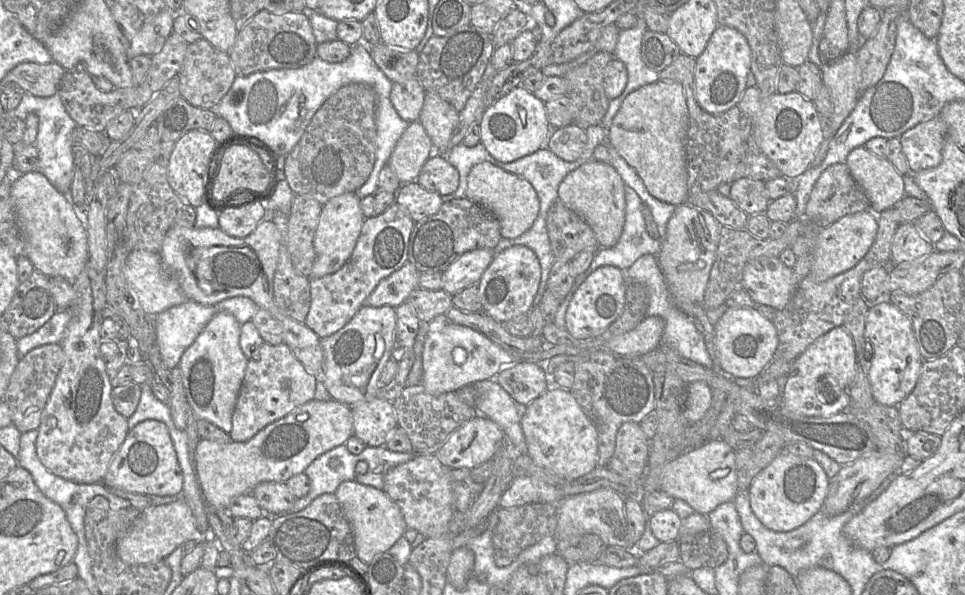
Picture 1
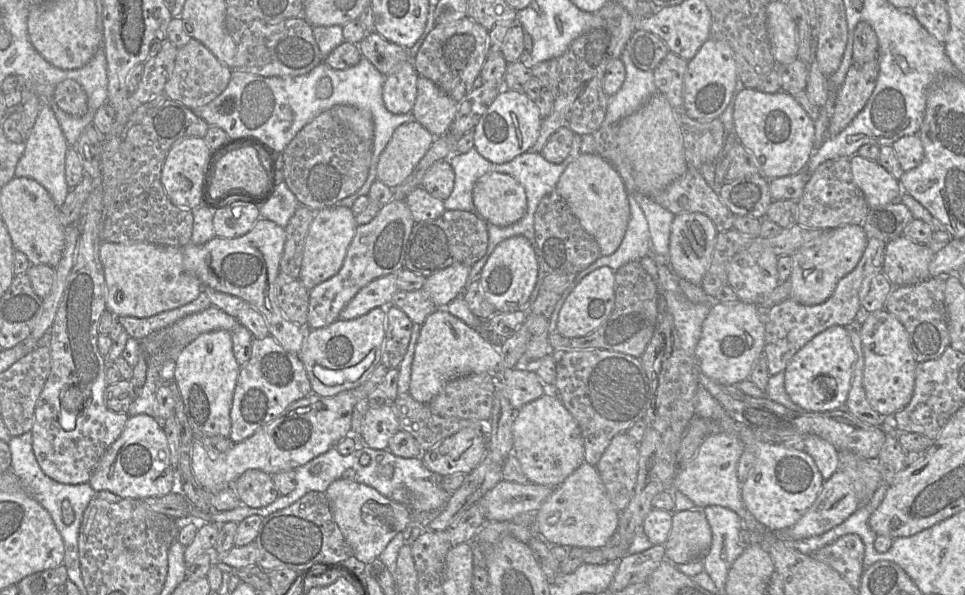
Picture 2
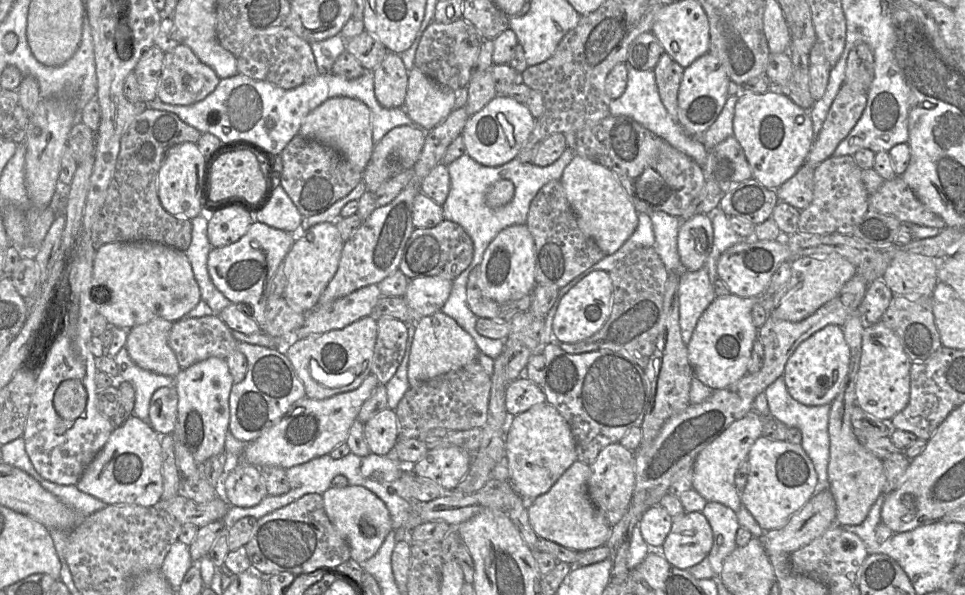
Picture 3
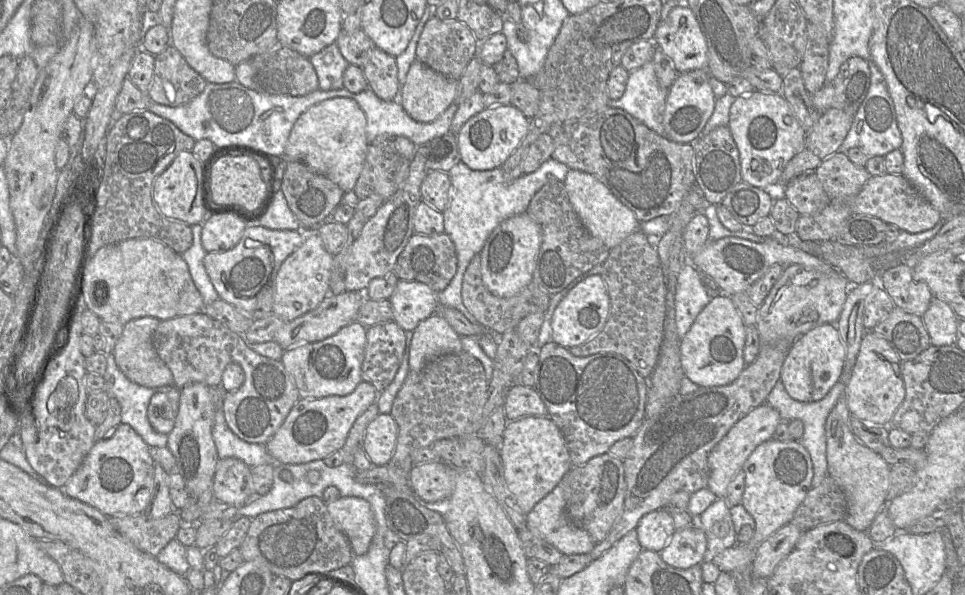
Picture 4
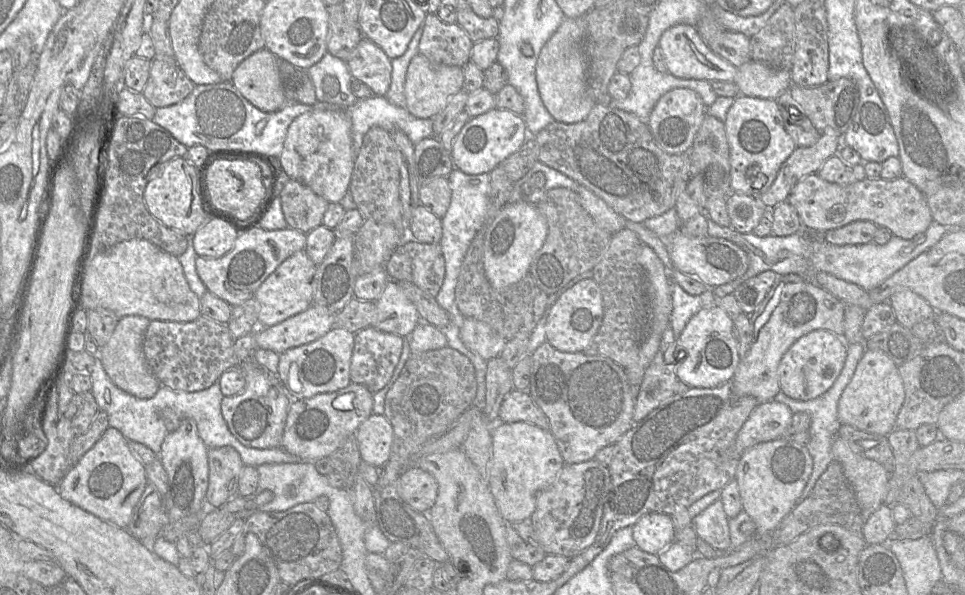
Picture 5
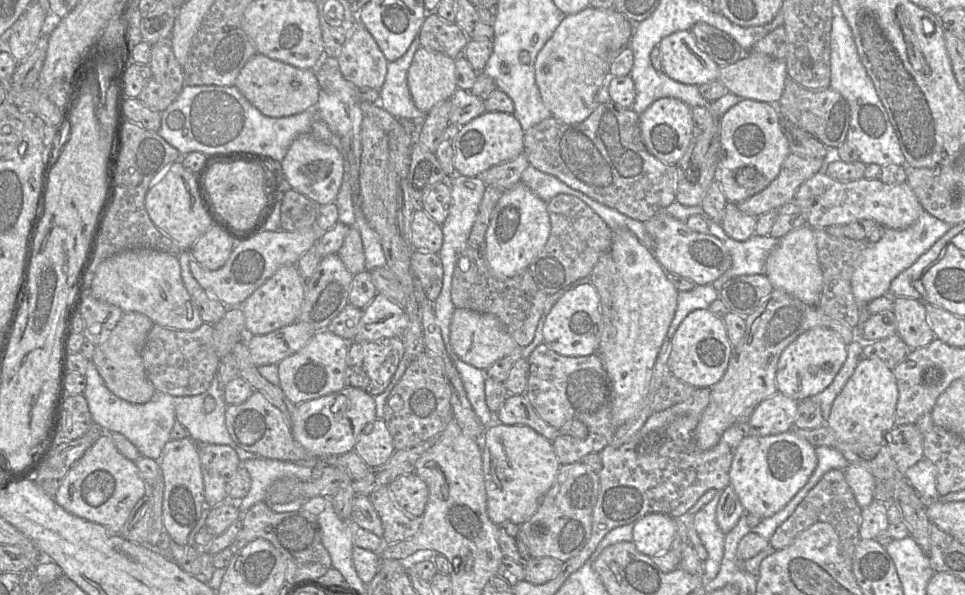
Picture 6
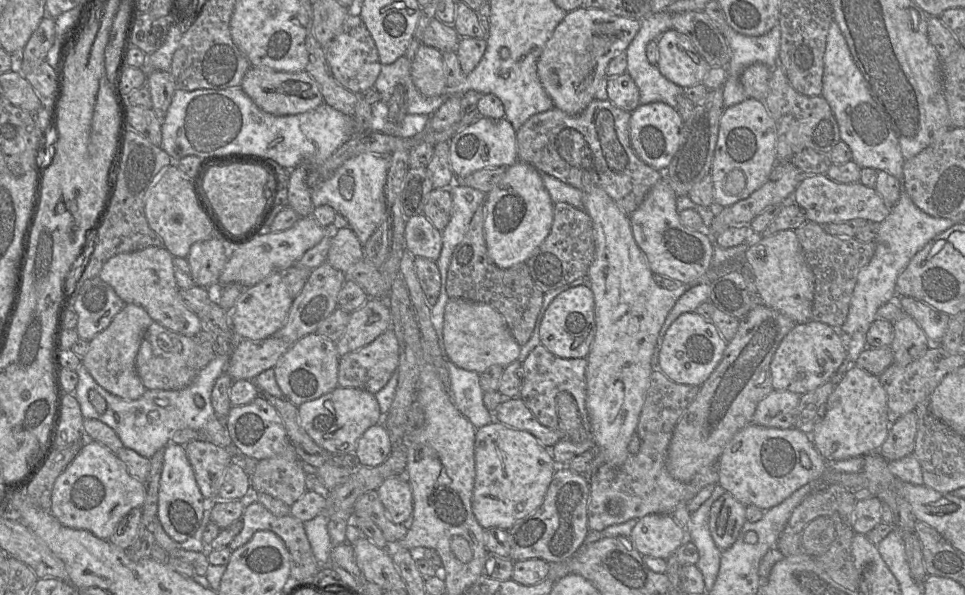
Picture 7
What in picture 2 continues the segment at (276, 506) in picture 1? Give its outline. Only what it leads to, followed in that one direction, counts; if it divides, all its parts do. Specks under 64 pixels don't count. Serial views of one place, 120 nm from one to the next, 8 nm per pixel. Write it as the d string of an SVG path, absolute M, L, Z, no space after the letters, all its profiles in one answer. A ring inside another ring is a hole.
M258 469L246 470L232 486L241 505L251 508L265 507L281 496L273 483L272 475Z

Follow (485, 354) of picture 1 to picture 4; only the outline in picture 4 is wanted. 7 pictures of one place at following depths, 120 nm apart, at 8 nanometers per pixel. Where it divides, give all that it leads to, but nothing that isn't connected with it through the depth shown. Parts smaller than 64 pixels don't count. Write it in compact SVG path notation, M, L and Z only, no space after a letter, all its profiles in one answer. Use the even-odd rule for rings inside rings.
M439 313L422 320L413 331L409 370L418 371L431 359L462 351L461 336Z

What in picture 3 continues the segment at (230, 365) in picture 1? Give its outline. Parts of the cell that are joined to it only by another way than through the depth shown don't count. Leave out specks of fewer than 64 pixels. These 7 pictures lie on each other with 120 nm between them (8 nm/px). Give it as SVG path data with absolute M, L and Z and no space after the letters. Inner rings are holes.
M210 357L181 369L175 377L178 414L175 430L172 433L174 447L176 441L180 442L197 464L225 450L225 437L230 422L229 396L233 384L226 359L218 357Z

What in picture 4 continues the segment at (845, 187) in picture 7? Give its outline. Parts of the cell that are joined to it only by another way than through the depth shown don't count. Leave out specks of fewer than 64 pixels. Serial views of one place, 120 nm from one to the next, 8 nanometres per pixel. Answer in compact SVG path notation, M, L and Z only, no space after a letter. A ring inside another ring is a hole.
M806 172L791 180L784 189L785 199L800 215L819 213L829 198L815 172ZM886 173L871 176L863 185L853 202L853 214L877 217L909 233L920 233L932 229L941 220L942 213L933 207L903 174Z

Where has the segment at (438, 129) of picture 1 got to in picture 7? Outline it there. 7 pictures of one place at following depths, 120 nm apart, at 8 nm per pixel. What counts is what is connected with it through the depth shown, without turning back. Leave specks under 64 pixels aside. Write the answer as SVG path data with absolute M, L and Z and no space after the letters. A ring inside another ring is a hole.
M421 44L412 60L411 77L424 96L438 96L446 92L446 76L442 52Z

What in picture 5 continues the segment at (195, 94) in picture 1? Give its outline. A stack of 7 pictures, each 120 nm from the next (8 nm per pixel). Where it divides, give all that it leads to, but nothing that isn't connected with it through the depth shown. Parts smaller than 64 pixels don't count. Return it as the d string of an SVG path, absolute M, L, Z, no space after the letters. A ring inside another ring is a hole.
M155 55L142 94L154 107L159 108L182 101L194 87L195 84L180 68L175 57Z

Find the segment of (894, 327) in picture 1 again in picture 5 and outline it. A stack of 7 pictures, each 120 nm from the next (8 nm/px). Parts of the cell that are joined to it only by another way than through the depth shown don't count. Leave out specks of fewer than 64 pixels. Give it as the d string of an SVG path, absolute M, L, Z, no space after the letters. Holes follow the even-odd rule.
M864 351L852 379L838 401L838 419L856 429L887 436L896 427L897 415L903 405L905 391L898 366L882 351Z

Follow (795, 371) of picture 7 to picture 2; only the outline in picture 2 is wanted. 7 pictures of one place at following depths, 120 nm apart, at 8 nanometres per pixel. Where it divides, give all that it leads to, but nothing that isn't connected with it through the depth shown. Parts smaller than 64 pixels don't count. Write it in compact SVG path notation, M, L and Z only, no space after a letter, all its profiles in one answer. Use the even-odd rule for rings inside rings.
M833 325L815 335L789 360L785 373L785 389L791 400L804 411L824 412L845 407L853 376L853 366L857 359L850 336L845 326Z

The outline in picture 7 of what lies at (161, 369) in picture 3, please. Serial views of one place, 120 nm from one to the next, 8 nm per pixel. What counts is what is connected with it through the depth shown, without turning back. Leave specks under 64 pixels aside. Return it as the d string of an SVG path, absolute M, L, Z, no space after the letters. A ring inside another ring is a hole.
M127 303L115 315L109 326L91 341L82 357L82 365L105 390L126 400L139 399L147 390L136 370L136 356L142 339L153 319L140 305Z

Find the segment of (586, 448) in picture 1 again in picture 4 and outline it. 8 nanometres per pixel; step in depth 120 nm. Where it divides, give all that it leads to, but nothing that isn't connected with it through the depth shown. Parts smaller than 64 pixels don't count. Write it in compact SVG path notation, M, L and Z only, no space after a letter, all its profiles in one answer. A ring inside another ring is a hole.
M524 416L508 421L499 454L507 487L525 516L557 486L572 467L564 437L548 416Z

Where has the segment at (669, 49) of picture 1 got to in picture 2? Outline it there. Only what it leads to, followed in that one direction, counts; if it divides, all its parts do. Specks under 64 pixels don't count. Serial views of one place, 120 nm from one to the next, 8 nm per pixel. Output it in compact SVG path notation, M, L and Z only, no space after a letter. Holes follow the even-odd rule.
M635 30L627 42L626 50L633 64L644 71L654 71L670 52L663 39L644 30Z

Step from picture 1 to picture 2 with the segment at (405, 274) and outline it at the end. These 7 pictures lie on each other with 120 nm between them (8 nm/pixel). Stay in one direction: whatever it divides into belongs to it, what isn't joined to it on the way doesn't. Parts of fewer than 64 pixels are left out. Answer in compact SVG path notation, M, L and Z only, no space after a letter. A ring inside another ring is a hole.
M394 272L368 283L344 307L339 314L339 319L351 320L374 308L388 307L393 295L399 291L397 277L398 272Z

